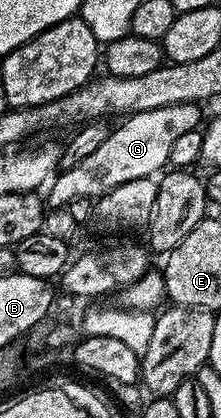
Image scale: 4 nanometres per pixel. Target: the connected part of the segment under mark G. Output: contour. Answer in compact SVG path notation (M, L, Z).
M174 103L170 107L158 107L154 111L125 116L121 120L124 122L109 132L106 143L101 143L89 157L82 159L78 167L70 167L55 174L51 182L52 190L46 193L47 204L67 207L76 197L99 199L122 183L159 174L168 165L174 139L179 139L185 131L201 124L200 109L197 103Z

